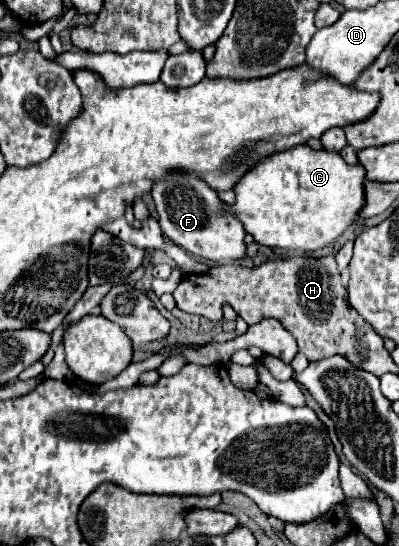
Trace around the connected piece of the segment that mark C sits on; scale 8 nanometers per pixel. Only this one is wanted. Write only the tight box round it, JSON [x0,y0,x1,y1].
[223,144,365,252]

